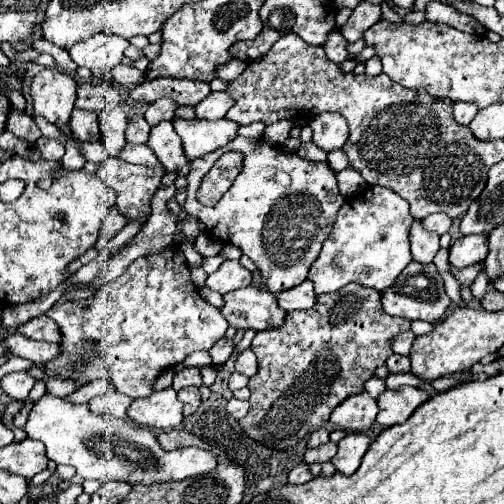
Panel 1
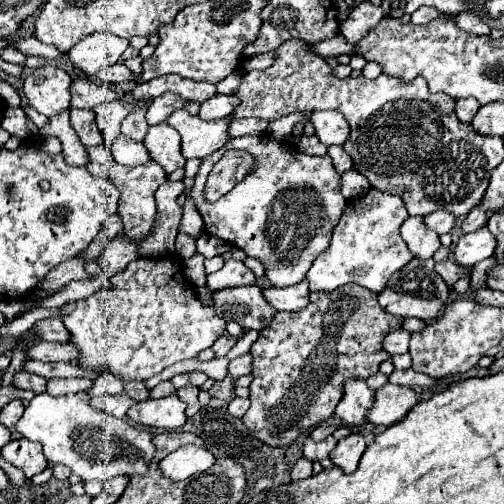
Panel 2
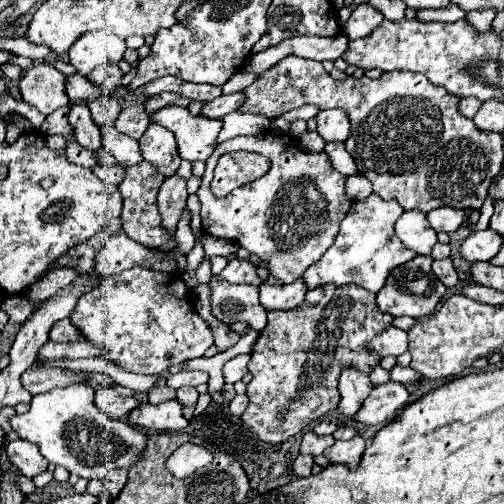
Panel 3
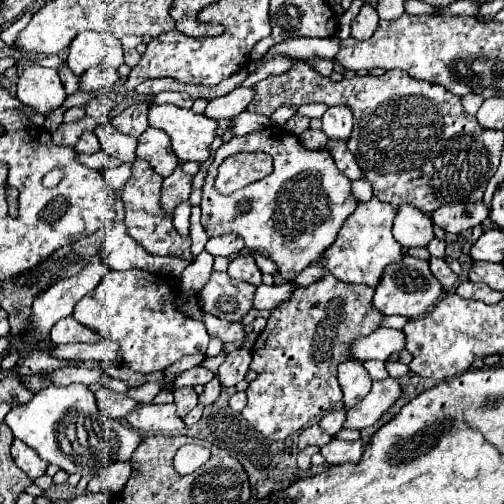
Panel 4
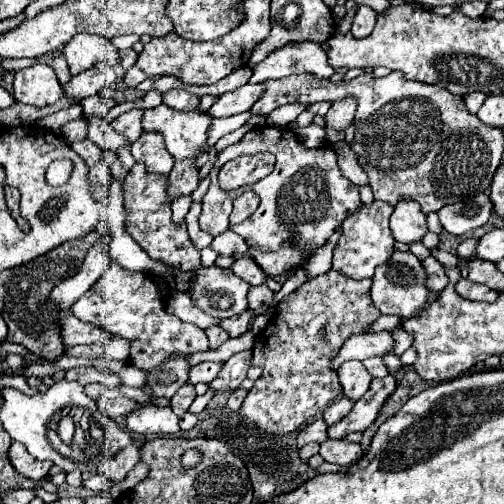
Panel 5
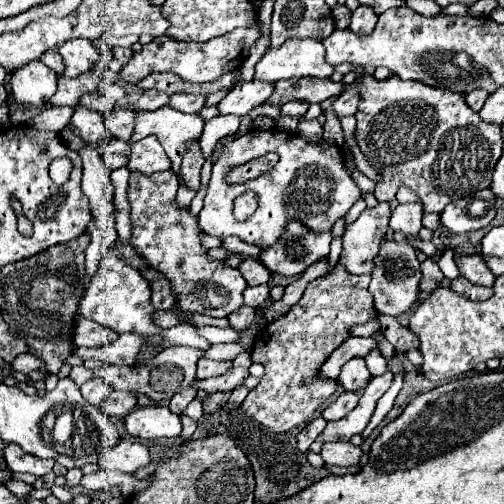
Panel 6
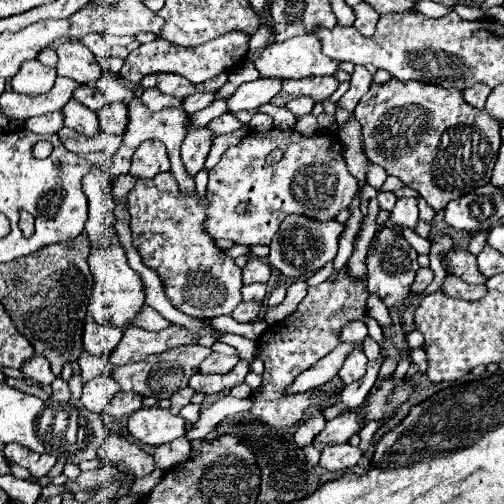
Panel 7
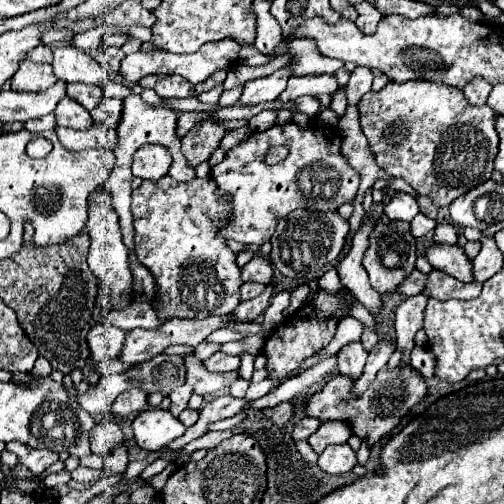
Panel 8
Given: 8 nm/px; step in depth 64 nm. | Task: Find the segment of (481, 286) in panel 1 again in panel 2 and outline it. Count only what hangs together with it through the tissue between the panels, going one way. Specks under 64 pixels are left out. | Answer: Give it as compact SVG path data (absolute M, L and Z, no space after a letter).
M491 256L481 261L478 266L474 266L474 268L472 268L472 274L470 274L470 288L472 288L472 290L480 290L480 286L486 286L486 284L484 284L486 271L496 265L497 260L494 256Z

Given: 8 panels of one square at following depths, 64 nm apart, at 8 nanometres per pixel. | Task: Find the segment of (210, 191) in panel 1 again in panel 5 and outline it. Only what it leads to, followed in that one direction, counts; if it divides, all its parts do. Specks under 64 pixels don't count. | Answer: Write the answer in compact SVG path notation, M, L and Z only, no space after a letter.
M265 152L254 156L240 156L220 170L220 186L224 190L232 190L232 186L246 186L262 180L274 168L276 158Z

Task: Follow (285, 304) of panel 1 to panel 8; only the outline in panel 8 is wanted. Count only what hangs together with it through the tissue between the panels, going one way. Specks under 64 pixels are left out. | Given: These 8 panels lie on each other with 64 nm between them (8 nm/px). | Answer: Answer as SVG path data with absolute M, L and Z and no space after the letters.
M246 282L240 286L240 300L250 300L254 296L258 296L264 290L264 284L256 284L256 282Z

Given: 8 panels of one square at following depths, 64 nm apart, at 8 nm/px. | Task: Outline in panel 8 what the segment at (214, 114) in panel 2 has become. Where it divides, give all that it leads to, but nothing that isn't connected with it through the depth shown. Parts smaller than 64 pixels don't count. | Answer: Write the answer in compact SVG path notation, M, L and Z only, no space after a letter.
M284 66L284 68L276 70L276 72L270 74L270 76L250 80L250 82L244 86L244 92L242 92L242 96L240 96L240 102L242 102L242 104L260 104L260 102L276 100L276 98L280 96L280 92L284 92L286 82L288 82L290 76L292 76L292 68Z

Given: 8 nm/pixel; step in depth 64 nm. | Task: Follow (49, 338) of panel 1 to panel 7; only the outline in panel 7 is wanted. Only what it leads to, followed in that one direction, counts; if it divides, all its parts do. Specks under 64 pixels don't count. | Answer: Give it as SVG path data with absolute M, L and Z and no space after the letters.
M88 320L82 340L84 340L84 348L92 356L102 356L104 358L122 340L122 330L120 328L112 328L110 324L96 324L94 320Z

